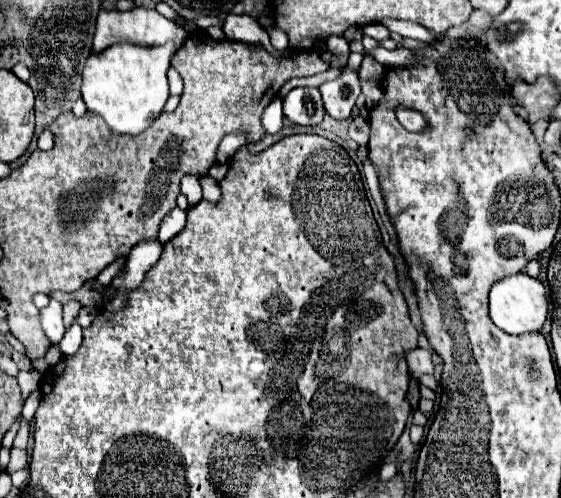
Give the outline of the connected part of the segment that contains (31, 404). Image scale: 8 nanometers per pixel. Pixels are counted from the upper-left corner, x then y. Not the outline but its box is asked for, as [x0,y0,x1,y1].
[22,390,40,424]

